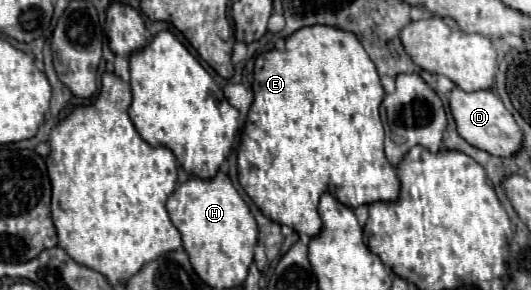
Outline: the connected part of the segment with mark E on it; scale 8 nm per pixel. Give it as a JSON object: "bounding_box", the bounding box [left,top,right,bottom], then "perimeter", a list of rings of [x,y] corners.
{"bounding_box":[239,24,399,238],"perimeter":[[[325,24],[299,28],[295,34],[291,34],[285,40],[285,50],[267,50],[267,52],[259,54],[257,60],[255,60],[255,68],[253,68],[253,104],[247,112],[247,124],[245,124],[241,146],[239,146],[239,184],[243,186],[243,190],[249,194],[249,198],[257,204],[257,208],[267,218],[271,218],[279,224],[287,224],[295,232],[307,234],[309,238],[319,234],[319,230],[321,230],[317,204],[319,204],[319,196],[323,192],[335,194],[335,198],[339,198],[339,202],[343,202],[345,206],[351,206],[351,208],[361,206],[361,204],[371,204],[371,202],[377,202],[377,200],[395,198],[395,194],[399,194],[399,178],[395,174],[395,168],[389,164],[389,160],[385,158],[385,152],[383,152],[385,130],[383,130],[383,124],[381,124],[381,118],[379,118],[379,104],[381,104],[383,96],[385,96],[385,92],[383,92],[381,82],[379,82],[379,74],[375,70],[375,64],[373,64],[373,60],[369,58],[369,54],[365,52],[365,48],[361,46],[361,42],[357,40],[357,36],[353,32],[347,32],[347,30],[341,30],[341,28],[335,28],[335,26],[325,26]]]}

